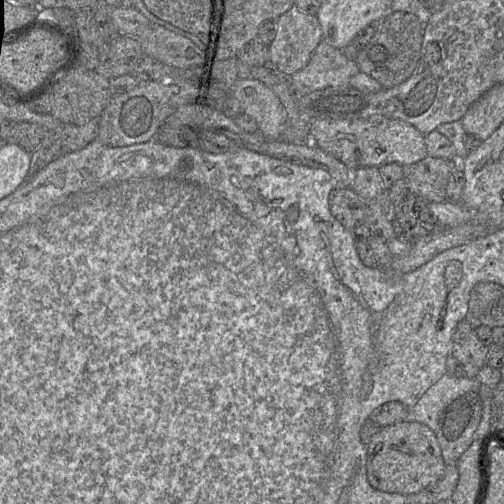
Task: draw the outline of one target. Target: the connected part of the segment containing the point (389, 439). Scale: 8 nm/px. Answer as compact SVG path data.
M401 421L381 427L367 446L367 477L371 486L377 490L411 495L437 483L445 472L445 462L435 433L418 422Z

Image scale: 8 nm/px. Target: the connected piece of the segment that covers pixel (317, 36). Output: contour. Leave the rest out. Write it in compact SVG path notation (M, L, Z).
M295 6L277 18L280 29L276 40L269 45L272 65L287 77L303 70L323 41L316 15L299 11Z

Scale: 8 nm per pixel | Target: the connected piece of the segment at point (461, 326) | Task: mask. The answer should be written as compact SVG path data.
M466 320L460 321L452 334L450 354L461 364L464 375L476 378L486 366L488 348L479 340L475 328Z

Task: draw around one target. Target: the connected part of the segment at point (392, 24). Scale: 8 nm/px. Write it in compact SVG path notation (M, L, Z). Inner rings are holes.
M390 11L376 23L376 33L370 43L361 49L359 69L378 81L383 88L395 87L406 81L420 59L424 35L422 20L411 13Z

